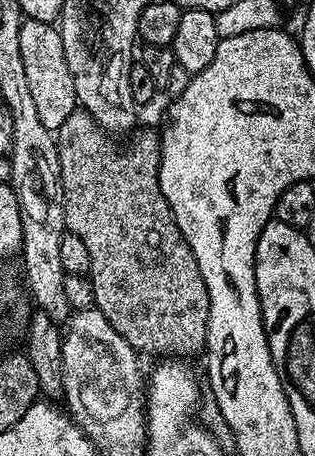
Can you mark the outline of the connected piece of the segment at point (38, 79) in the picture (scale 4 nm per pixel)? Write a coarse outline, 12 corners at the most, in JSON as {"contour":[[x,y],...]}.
{"contour":[[24,19],[21,58],[49,131],[77,110],[55,24]]}

